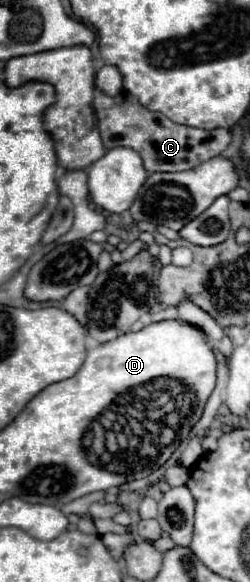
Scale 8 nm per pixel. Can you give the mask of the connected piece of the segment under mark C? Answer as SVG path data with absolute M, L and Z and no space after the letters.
M95 89L93 105L95 105L97 119L99 119L99 131L101 131L105 149L113 149L119 145L137 149L149 173L193 169L201 165L201 161L209 161L211 157L221 155L231 143L231 129L219 127L219 129L205 131L205 129L193 129L187 125L177 125L169 121L169 117L165 117L163 113L153 113L145 109L137 101L137 97L133 97L127 91L121 91L119 97L117 95L111 97L103 93L101 89Z

